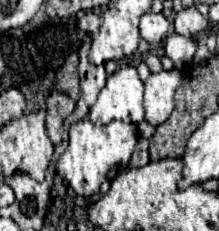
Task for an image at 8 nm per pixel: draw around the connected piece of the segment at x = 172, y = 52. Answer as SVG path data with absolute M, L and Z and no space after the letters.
M172 34L166 38L166 56L174 62L176 68L184 70L192 64L194 52L196 52L196 42L192 38L184 38L180 34Z

